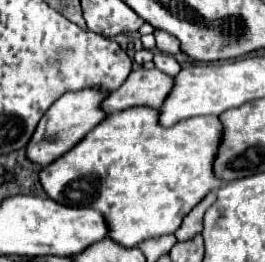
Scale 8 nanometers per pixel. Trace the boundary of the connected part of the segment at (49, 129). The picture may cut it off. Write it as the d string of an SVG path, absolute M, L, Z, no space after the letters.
M83 89L83 91L77 91L77 93L65 93L61 95L49 109L47 113L41 117L27 149L25 149L25 155L31 163L37 163L37 165L49 165L53 163L57 157L61 157L65 151L69 151L75 143L79 143L79 139L83 139L105 115L103 111L99 111L99 103L101 99L105 97L107 93L99 93L97 89L91 91L91 89Z

